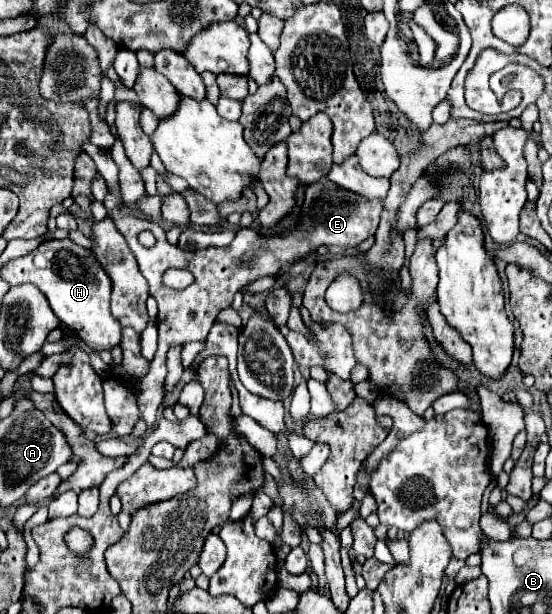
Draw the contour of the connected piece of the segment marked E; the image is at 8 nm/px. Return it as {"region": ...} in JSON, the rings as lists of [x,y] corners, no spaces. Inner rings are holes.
{"region":[[[329,178],[309,184],[309,192],[305,192],[305,204],[299,214],[299,222],[295,230],[283,234],[263,234],[255,228],[241,228],[235,234],[235,240],[225,248],[201,248],[201,250],[181,250],[179,246],[171,246],[165,240],[165,230],[149,220],[127,216],[121,212],[113,212],[113,220],[119,232],[125,236],[131,252],[139,262],[139,270],[149,282],[149,292],[159,304],[157,328],[159,328],[159,348],[151,362],[147,376],[137,382],[137,402],[141,416],[147,426],[155,424],[157,408],[161,406],[163,382],[167,376],[167,352],[175,344],[187,344],[195,340],[205,340],[211,326],[215,324],[217,312],[231,306],[233,296],[249,282],[255,282],[263,276],[277,278],[285,266],[293,266],[303,260],[307,254],[313,254],[319,246],[333,246],[333,254],[355,248],[363,240],[375,234],[379,226],[379,216],[383,212],[383,200],[367,200],[355,192],[339,188]],[[141,230],[151,230],[157,238],[153,248],[143,248],[137,240]],[[167,268],[185,268],[195,274],[195,282],[185,290],[171,290],[161,284],[161,276]]]}

